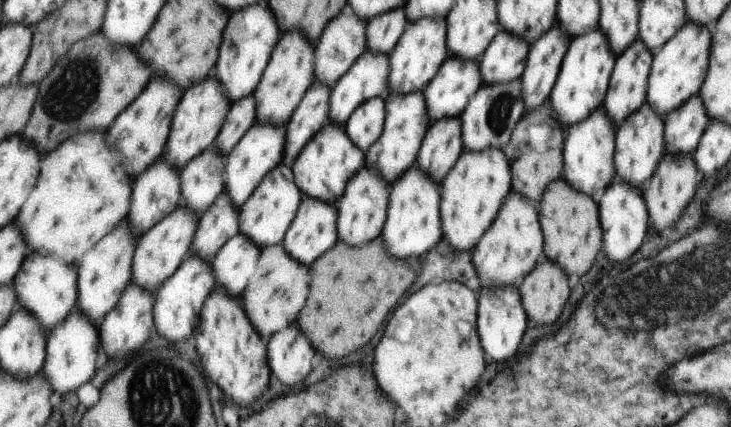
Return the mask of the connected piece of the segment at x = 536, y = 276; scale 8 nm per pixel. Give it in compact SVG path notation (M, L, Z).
M541 257L523 277L519 288L527 320L535 326L551 324L567 300L567 274L547 258Z

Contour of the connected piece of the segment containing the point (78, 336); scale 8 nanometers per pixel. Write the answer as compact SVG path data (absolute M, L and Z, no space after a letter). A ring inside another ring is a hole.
M77 307L60 326L53 329L47 342L47 358L43 372L55 392L65 396L69 392L75 392L79 386L87 384L95 376L95 370L103 360L101 332L99 326L93 324L81 308Z

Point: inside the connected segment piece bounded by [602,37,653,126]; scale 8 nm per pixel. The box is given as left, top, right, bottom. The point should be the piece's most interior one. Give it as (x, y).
(627, 90)

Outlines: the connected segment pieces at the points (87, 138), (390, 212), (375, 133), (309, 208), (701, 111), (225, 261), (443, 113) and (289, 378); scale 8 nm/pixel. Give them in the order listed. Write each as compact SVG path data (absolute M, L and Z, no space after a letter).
M83 132L69 138L53 153L43 157L38 185L16 220L30 250L33 248L33 252L51 254L53 259L77 267L105 234L115 230L119 222L127 221L135 180L131 182L125 170L117 164L111 144L113 140L107 136L107 132Z
M412 165L405 170L399 179L391 187L390 205L387 206L387 226L383 226L383 246L389 256L399 260L411 260L419 258L425 252L429 252L437 240L439 240L439 216L437 216L437 204L439 204L440 184L435 184L431 178L427 178L421 168Z
M371 97L353 110L345 122L347 138L364 154L382 134L385 127L386 102L382 97Z
M311 196L302 200L302 205L299 207L297 218L291 224L291 228L287 231L283 242L285 250L301 264L311 266L313 262L317 262L325 252L331 250L331 246L338 242L337 227L335 223L338 221L338 208L334 204L325 202L325 200L315 200Z
M696 95L666 114L664 122L667 154L680 157L694 152L710 119L701 98Z
M243 232L233 236L212 260L217 286L225 288L233 298L241 298L261 253L262 249Z
M448 56L422 90L430 123L460 115L480 86L478 60Z
M291 326L291 330L283 330L283 334L277 333L277 336L268 342L268 348L271 372L285 386L295 388L311 374L311 360L315 358L315 348L299 332L299 328Z

